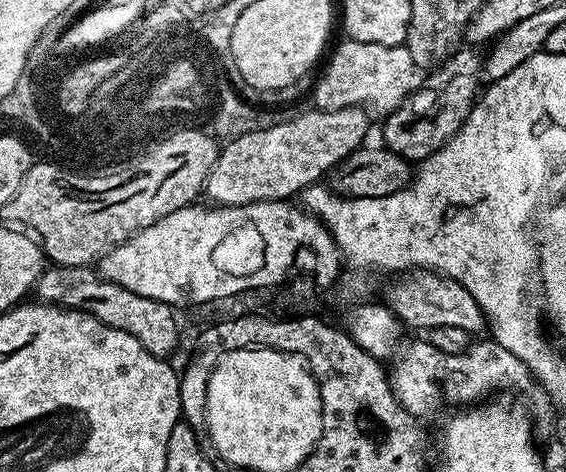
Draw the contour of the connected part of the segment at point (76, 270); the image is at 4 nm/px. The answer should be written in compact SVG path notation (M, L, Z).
M53 264L45 268L36 281L34 293L35 296L40 296L37 298L41 302L63 305L65 309L81 309L83 313L94 315L102 323L113 325L134 335L134 339L138 339L138 343L142 343L142 347L146 347L146 351L150 351L155 357L171 358L171 353L175 351L176 344L180 341L180 321L176 318L177 310L173 306L162 303L158 299L146 299L146 295L134 295L134 291L126 291L126 287L118 287L110 283L106 278L101 277L95 268L87 265Z

